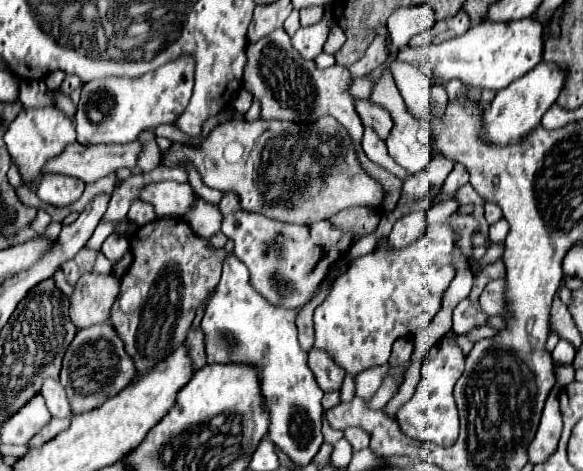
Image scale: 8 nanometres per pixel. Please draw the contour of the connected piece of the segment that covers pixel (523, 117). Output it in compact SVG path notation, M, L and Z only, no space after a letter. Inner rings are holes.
M540 62L534 70L514 80L508 88L500 90L494 102L484 110L484 134L488 142L510 144L520 142L524 134L530 134L540 124L544 112L558 100L560 90L566 84L566 70L552 62Z

